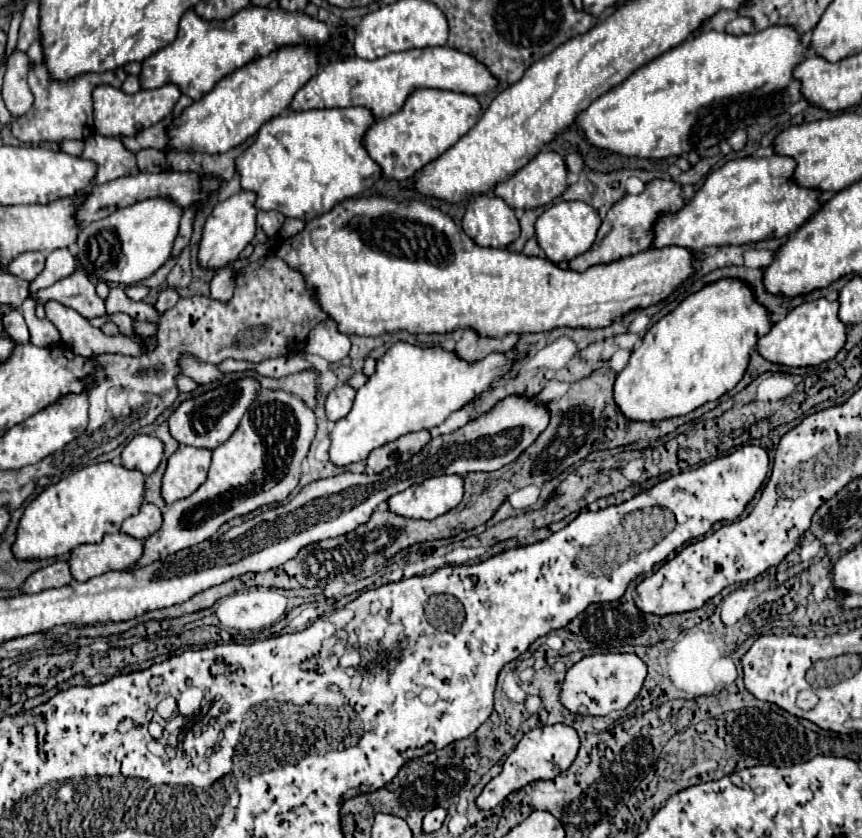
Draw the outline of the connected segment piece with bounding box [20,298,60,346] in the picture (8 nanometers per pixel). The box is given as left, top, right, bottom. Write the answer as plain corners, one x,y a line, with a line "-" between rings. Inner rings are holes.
26,298
26,302
20,306
28,330
30,330
30,342
34,346
54,346
60,342
60,332
56,332
56,326
50,320
38,320
34,314
34,300

